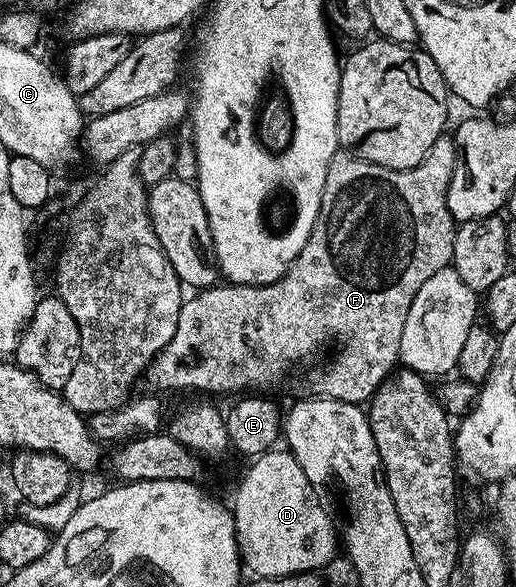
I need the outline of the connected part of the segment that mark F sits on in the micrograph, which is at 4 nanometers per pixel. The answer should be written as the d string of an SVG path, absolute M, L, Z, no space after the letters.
M443 134L435 138L431 150L415 167L407 170L391 170L383 166L375 166L371 162L361 160L348 150L339 150L331 158L327 166L327 178L321 181L321 201L319 202L319 214L313 221L313 229L297 257L289 263L289 269L281 275L279 280L270 284L231 284L218 283L212 288L200 289L196 294L190 295L184 301L179 310L179 322L175 334L171 340L163 346L156 358L149 364L143 373L143 380L150 384L150 389L158 393L185 392L188 388L194 388L197 394L209 394L205 392L239 392L245 394L250 390L265 390L272 384L277 384L284 378L285 372L289 372L300 360L313 356L324 344L334 344L337 349L333 357L314 374L309 380L309 392L315 396L326 396L339 402L351 402L364 405L372 400L377 393L377 387L384 380L388 380L391 373L398 367L401 355L401 343L403 342L403 326L407 326L407 310L411 310L411 302L415 302L415 294L419 294L419 286L431 278L439 270L450 267L453 262L455 250L455 234L459 224L453 219L451 210L447 210L447 186L451 182L454 172L457 171L459 157L457 155L457 141L452 135Z

